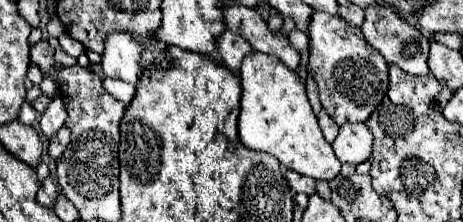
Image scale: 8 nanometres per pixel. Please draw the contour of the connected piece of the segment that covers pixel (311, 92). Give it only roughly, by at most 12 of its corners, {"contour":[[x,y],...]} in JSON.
{"contour":[[307,76],[307,96],[313,112],[321,112],[317,86],[311,76]]}

